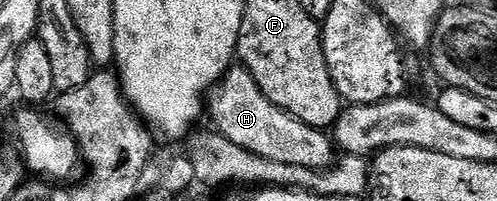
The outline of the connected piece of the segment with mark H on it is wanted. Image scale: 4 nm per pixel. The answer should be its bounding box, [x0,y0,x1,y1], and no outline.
[207,67,335,169]

